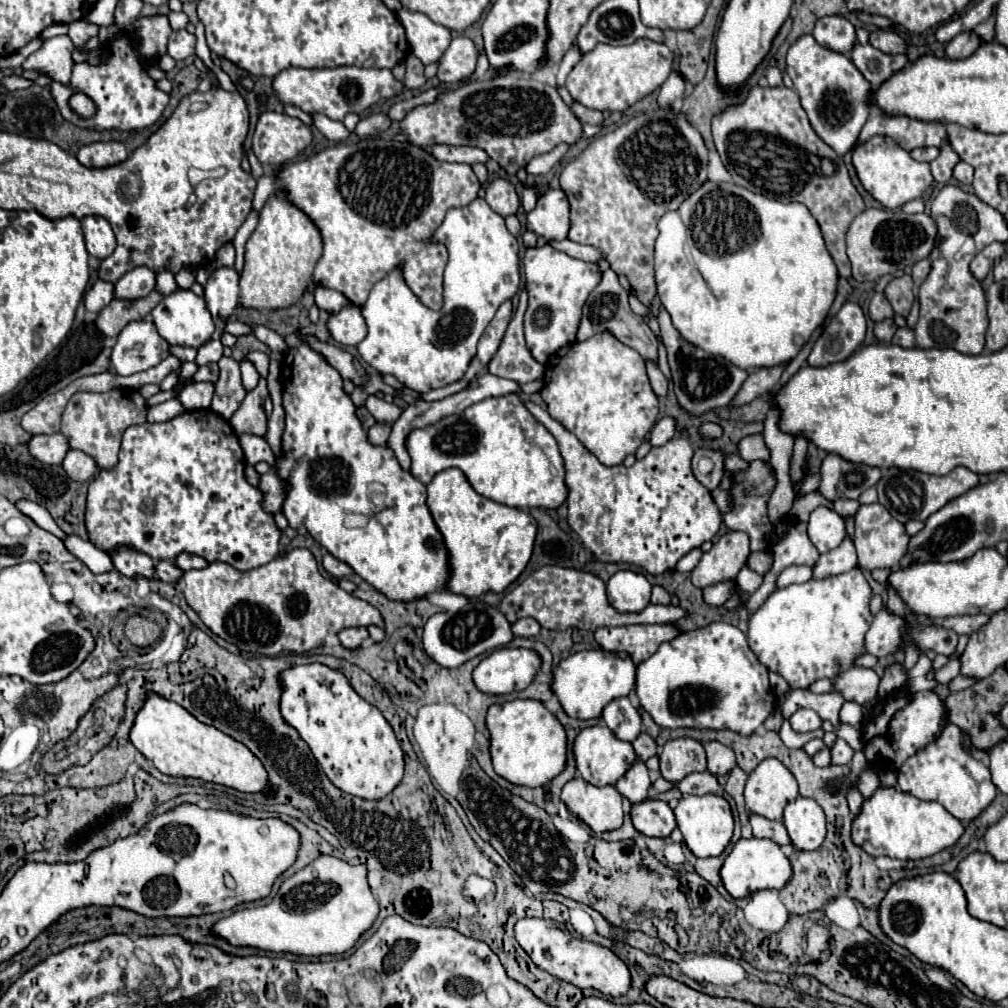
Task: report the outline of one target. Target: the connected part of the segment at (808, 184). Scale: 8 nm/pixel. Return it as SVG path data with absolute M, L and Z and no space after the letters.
M753 86L745 102L731 104L711 120L715 148L737 186L777 202L801 202L817 220L825 246L841 278L851 276L845 254L845 232L851 220L865 210L863 198L851 184L847 168L811 128L795 90L785 86Z

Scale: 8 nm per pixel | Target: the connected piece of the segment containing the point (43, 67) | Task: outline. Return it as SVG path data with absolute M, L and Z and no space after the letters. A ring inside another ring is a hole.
M55 36L43 42L43 46L31 54L21 68L23 70L35 70L43 76L49 76L53 82L59 84L69 84L69 76L71 76L71 68L73 68L73 60L71 60L71 52L73 52L75 44L71 42L69 36Z

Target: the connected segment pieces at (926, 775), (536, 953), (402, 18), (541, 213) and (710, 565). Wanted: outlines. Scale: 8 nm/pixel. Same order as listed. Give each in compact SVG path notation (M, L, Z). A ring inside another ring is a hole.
M947 724L943 734L935 742L919 750L899 768L897 786L899 790L909 792L919 800L939 802L957 820L969 822L989 806L989 802L995 798L997 788L991 782L987 764L967 754L961 746L961 738L961 730L955 724Z
M521 918L515 924L515 938L519 946L529 954L533 964L541 970L565 980L577 988L595 988L605 996L623 996L629 990L629 970L623 960L619 960L609 948L573 938L565 924L557 920L543 920L543 918Z
M405 8L397 12L397 20L405 28L411 54L417 56L423 64L437 62L443 56L451 42L451 30L431 22L421 12L409 12Z
M547 190L527 214L527 230L545 240L563 240L569 232L569 202L563 190Z
M727 532L723 534L709 552L703 554L699 560L699 588L731 580L737 576L741 566L747 562L749 556L749 536L745 532Z

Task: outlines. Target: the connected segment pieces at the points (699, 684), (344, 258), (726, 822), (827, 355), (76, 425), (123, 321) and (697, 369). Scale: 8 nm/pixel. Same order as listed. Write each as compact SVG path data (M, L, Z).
M713 622L705 628L679 634L677 638L663 642L659 650L637 666L635 692L641 706L663 728L711 728L733 730L743 736L753 734L763 720L775 710L775 694L769 686L767 668L747 646L745 634L731 624Z
M393 128L373 138L321 150L303 162L291 162L279 172L281 190L285 190L289 200L299 206L321 230L325 252L313 272L313 282L317 286L337 290L345 294L351 304L363 306L371 286L397 264L403 264L407 286L425 306L439 310L443 306L443 273L447 264L447 248L443 244L431 244L429 238L433 230L443 222L449 208L467 206L477 198L481 184L469 164L439 162L423 148L409 142L395 142L391 136Z
M717 794L683 796L675 808L675 818L677 818L677 828L681 830L687 848L697 858L719 856L727 848L727 844L733 836L733 814L731 814L729 802Z
M845 302L841 310L831 318L823 336L815 342L807 362L811 366L829 366L833 362L841 362L861 346L863 338L865 338L863 310L855 302Z
M113 388L105 394L77 392L73 394L63 412L61 432L69 440L69 448L89 454L97 462L99 470L111 470L119 462L117 454L123 432L133 424L145 424L145 414L147 414L147 402L137 390Z
M153 290L149 296L145 298L137 298L137 300L111 300L109 306L105 306L99 312L97 318L97 328L105 334L105 336L117 336L121 332L123 326L127 326L133 320L143 320L145 316L149 316L149 312L161 302L163 294Z
M661 308L661 312L659 312L659 326L661 326L661 340L667 348L667 360L669 360L669 368L671 368L669 386L673 388L679 406L693 416L701 416L709 410L727 406L731 402L731 398L737 394L737 390L741 388L741 384L745 382L747 372L737 368L729 360L725 360L721 356L713 356L705 350L699 350L697 346L689 344L685 338L681 338L681 334L673 328L671 318L665 312L665 308Z

